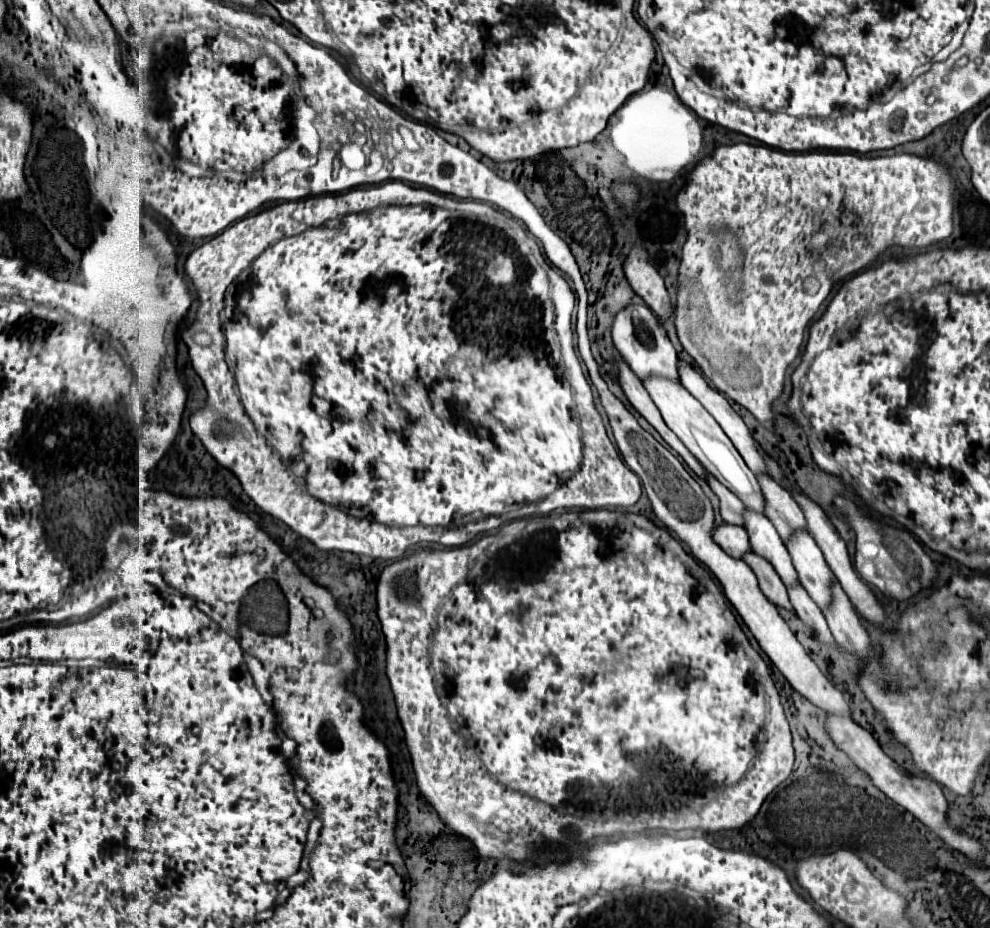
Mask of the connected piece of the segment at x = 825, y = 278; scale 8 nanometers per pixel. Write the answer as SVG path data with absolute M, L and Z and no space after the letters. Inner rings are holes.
M732 144L732 146L720 146L712 152L710 158L702 160L686 178L684 190L676 198L678 208L686 214L686 230L688 240L682 250L682 264L680 264L680 290L678 290L678 304L676 304L676 330L678 338L682 342L682 348L692 356L694 364L702 370L702 374L710 380L710 384L728 396L730 400L738 402L746 410L750 410L766 428L774 428L774 414L772 414L772 402L780 398L782 384L786 378L788 366L798 358L802 336L810 324L810 318L816 314L820 304L828 298L828 292L832 290L836 280L844 280L852 276L854 272L868 268L872 260L886 250L888 246L904 246L904 248L928 248L932 244L938 244L940 240L948 238L952 234L952 212L956 204L956 186L950 178L950 174L944 170L942 164L934 162L932 158L920 158L910 154L896 154L888 158L868 158L858 156L852 152L823 152L813 151L806 154L792 154L782 150L772 150L768 146L752 146L752 144ZM820 196L828 198L828 206L820 208ZM830 222L840 222L842 234L838 256L830 256L830 252L822 244L812 244L814 234L824 234L826 238L834 238L834 226L828 226Z

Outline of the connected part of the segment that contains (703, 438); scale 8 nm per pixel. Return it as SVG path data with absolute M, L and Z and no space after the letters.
M650 378L644 382L644 388L648 390L650 398L654 400L654 404L658 406L666 426L682 440L682 444L696 456L696 460L710 470L710 474L722 482L728 490L732 490L746 508L758 512L758 514L766 514L764 510L764 494L762 488L756 480L754 474L750 474L750 470L746 470L746 466L742 466L742 458L738 458L738 450L734 450L734 444L730 442L730 438L726 438L726 434L722 434L722 428L718 426L718 422L714 422L714 418L710 418L710 414L706 414L706 410L702 410L702 404L692 398L692 394L686 394L686 388L682 388L680 384L674 386L670 382L664 382L664 378Z

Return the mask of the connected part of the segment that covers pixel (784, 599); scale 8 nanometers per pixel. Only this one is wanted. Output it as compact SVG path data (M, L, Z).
M754 552L746 554L744 560L746 560L746 564L752 568L752 572L756 574L758 586L760 586L760 590L764 592L764 596L766 596L770 602L774 602L776 606L794 612L794 608L792 608L792 604L790 604L790 600L788 600L788 590L786 590L786 586L782 586L782 580L778 578L776 570L774 570L764 558L758 558L758 554L754 554Z

